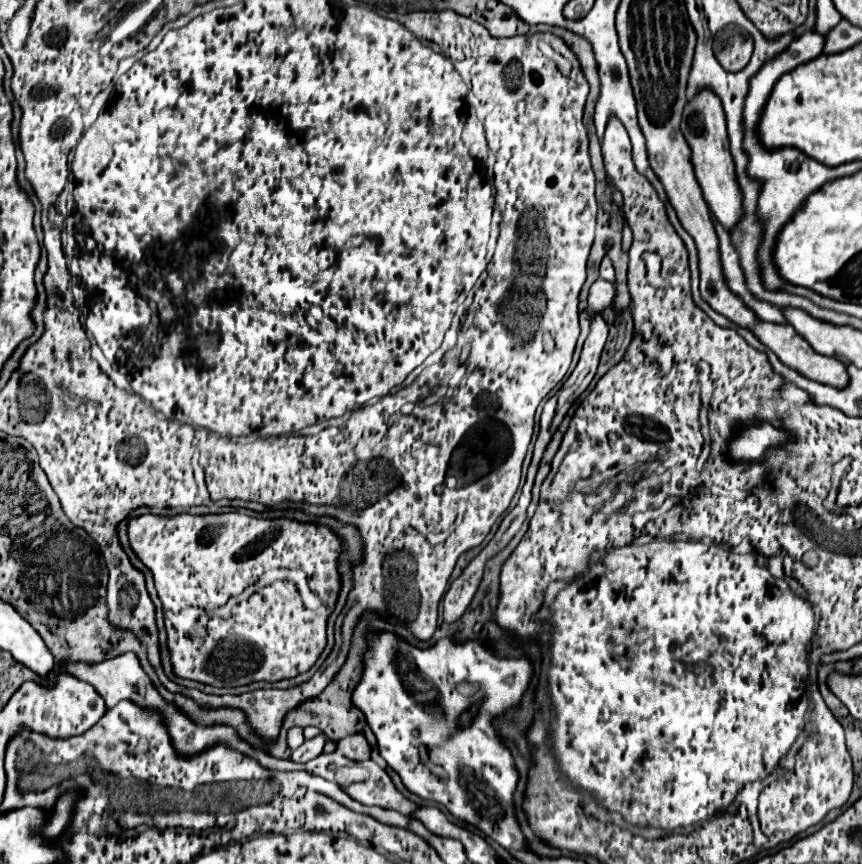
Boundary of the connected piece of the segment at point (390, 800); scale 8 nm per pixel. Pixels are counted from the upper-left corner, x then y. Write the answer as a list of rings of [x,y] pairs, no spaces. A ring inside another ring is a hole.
[[[366,762],[366,768],[370,770],[370,778],[366,782],[354,782],[350,786],[344,786],[348,796],[358,800],[360,804],[390,808],[404,816],[412,816],[418,810],[418,806],[414,802],[410,802],[396,790],[396,786],[390,780],[390,776],[386,774],[386,770],[382,770],[374,762]]]

